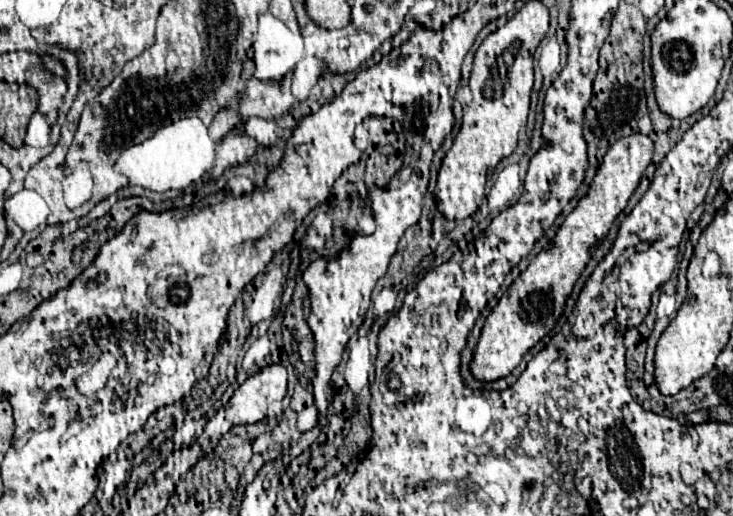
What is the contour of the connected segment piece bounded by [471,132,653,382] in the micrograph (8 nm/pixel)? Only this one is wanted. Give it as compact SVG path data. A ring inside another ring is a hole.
M639 132L621 138L611 146L611 150L607 150L587 196L581 198L577 208L565 218L551 246L537 254L537 258L527 266L525 272L521 272L521 276L509 286L509 290L489 314L475 348L475 358L471 362L471 370L477 380L493 382L509 376L519 366L523 356L555 328L569 294L573 292L581 272L591 260L593 248L607 236L615 218L627 206L647 166L651 164L651 158L653 140Z

